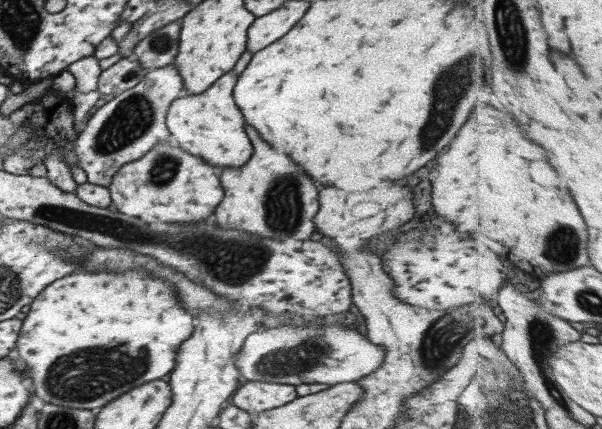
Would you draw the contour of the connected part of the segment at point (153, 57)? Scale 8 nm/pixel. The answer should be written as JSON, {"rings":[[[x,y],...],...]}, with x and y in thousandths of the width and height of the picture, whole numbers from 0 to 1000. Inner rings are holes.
{"rings":[[[289,49],[238,86],[226,103],[221,135],[244,166],[289,147],[297,119],[299,63],[299,49]]]}

